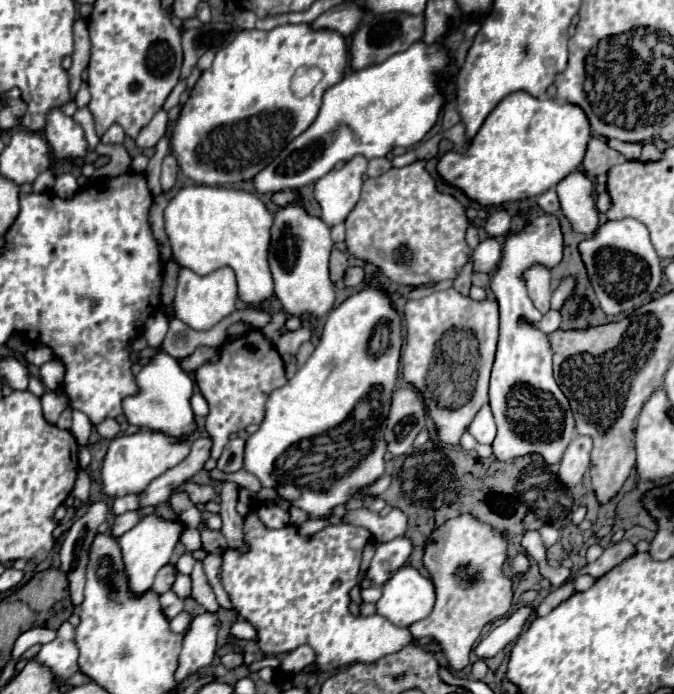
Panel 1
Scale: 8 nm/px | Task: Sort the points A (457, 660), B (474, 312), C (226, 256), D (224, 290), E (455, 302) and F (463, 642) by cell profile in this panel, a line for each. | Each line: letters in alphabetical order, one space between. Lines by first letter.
A F
B E
C
D

